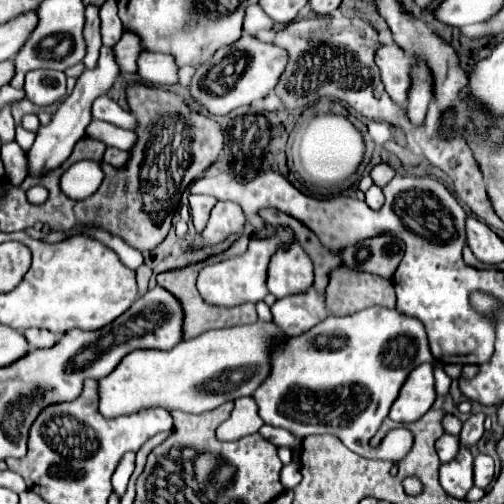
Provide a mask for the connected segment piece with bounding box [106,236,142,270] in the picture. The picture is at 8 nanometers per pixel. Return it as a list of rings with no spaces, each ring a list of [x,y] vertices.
[[[110,236],[108,240],[106,240],[106,244],[120,256],[120,260],[128,266],[128,268],[132,268],[132,270],[136,270],[140,264],[142,264],[142,254],[138,252],[138,250],[134,250],[132,246],[128,246],[122,238],[116,238],[116,236]]]

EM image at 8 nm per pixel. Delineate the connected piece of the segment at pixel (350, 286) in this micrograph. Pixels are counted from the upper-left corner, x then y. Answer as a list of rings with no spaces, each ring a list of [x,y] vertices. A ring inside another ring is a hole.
[[[338,268],[330,274],[326,288],[326,308],[330,316],[348,316],[370,306],[394,308],[394,304],[396,294],[390,280],[348,268]]]

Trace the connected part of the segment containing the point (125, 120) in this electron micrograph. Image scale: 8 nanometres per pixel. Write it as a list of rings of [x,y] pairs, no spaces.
[[[98,96],[96,98],[96,102],[92,104],[92,116],[98,118],[98,120],[106,120],[106,122],[112,122],[120,128],[128,128],[128,130],[136,132],[136,118],[130,112],[122,110],[108,96]]]

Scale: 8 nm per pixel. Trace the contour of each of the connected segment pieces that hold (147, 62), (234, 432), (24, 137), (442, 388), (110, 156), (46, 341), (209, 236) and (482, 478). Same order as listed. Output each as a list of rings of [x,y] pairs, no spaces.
[[[140,52],[138,76],[152,86],[172,86],[178,82],[178,68],[174,64],[174,58],[168,54]]]
[[[248,396],[234,400],[234,410],[230,414],[230,418],[220,424],[216,430],[216,437],[220,441],[240,440],[248,434],[254,434],[260,430],[264,422],[258,416],[258,408],[256,402]]]
[[[16,126],[16,142],[20,144],[20,148],[22,148],[24,152],[28,152],[28,148],[32,148],[34,138],[36,138],[36,132],[28,132],[28,130],[24,130],[22,126]]]
[[[442,364],[434,370],[434,378],[436,378],[436,394],[438,396],[444,396],[444,394],[448,394],[448,388],[450,388],[450,378],[444,374],[444,370],[442,370]]]
[[[106,148],[106,162],[112,164],[114,168],[124,168],[124,164],[128,164],[128,156],[130,152],[118,148]]]
[[[28,328],[28,330],[24,330],[24,338],[28,340],[30,348],[50,348],[58,340],[56,334],[48,332],[48,330],[40,330],[40,328]]]
[[[216,202],[208,226],[202,232],[202,244],[200,246],[212,246],[222,242],[228,234],[240,234],[246,224],[246,216],[242,208],[234,202]]]
[[[480,454],[474,458],[474,484],[478,488],[486,488],[494,480],[494,460],[488,454]]]

